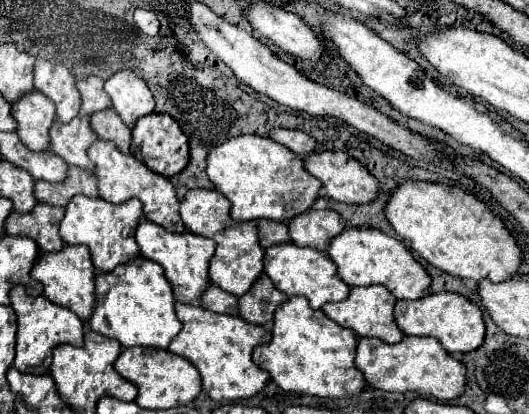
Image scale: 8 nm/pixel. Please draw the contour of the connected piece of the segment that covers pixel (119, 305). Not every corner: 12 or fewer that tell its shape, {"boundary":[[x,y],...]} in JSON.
{"boundary":[[164,269],[96,273],[90,331],[166,349],[182,329]]}

